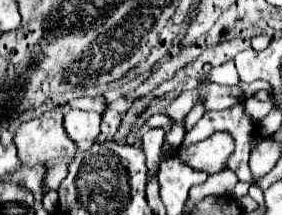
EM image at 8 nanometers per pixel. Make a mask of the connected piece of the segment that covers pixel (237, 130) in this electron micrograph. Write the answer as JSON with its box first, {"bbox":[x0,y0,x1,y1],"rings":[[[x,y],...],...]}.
{"bbox":[184,103,254,185],"rings":[[[244,103],[234,105],[224,111],[206,111],[204,117],[186,133],[184,143],[196,143],[210,137],[216,131],[230,133],[235,142],[234,155],[228,159],[228,169],[236,173],[239,181],[252,185],[254,177],[250,173],[249,157],[254,125],[244,111]]]}

